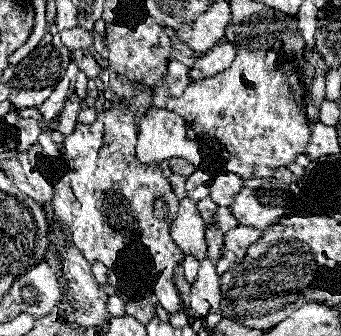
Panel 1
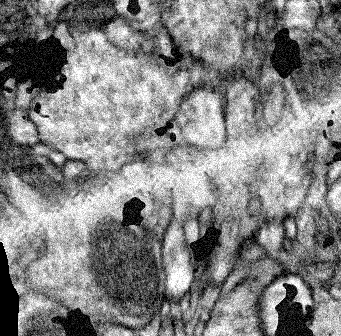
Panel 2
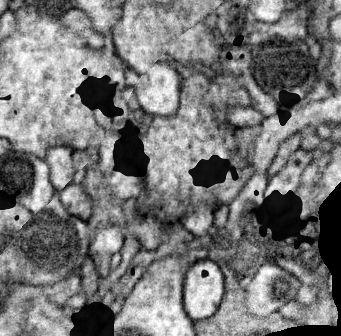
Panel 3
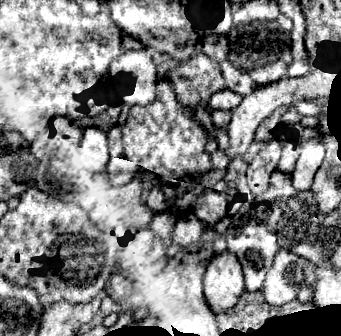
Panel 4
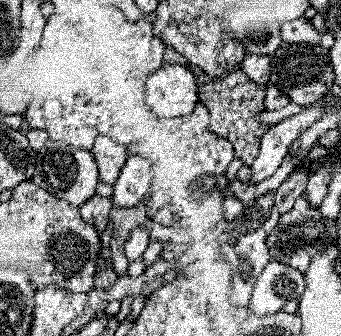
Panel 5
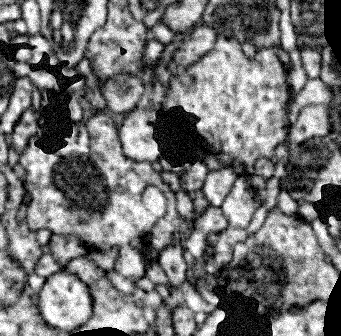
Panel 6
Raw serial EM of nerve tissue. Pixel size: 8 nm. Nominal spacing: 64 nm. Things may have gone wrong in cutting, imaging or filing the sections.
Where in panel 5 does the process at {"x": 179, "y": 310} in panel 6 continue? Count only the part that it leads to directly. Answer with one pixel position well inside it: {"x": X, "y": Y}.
{"x": 106, "y": 278}

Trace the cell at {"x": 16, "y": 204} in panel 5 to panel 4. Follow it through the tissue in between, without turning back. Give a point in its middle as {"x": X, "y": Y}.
{"x": 48, "y": 246}

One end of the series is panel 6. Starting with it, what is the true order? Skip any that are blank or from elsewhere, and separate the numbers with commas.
6, 1, 2, 3, 4, 5

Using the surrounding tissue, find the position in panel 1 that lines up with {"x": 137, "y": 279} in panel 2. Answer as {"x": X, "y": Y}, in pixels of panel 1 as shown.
{"x": 256, "y": 286}

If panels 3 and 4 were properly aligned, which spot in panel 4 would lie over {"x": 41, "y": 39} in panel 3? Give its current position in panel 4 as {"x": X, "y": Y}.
{"x": 34, "y": 8}

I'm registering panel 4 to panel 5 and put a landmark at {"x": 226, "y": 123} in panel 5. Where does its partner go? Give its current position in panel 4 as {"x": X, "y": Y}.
{"x": 191, "y": 109}

